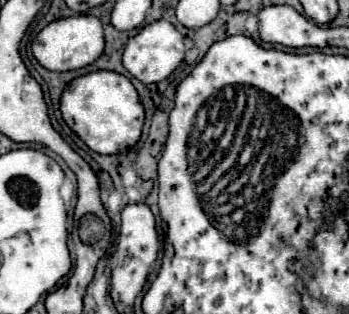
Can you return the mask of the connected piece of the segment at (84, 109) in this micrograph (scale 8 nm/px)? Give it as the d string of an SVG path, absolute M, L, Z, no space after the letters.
M91 71L73 79L61 93L59 111L69 129L93 151L103 155L125 153L131 149L143 129L145 111L139 103L133 83L115 71Z

